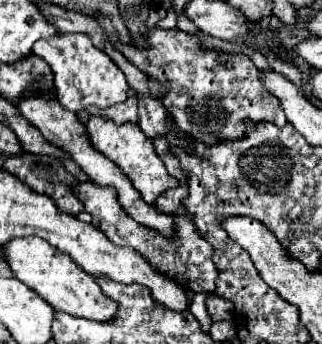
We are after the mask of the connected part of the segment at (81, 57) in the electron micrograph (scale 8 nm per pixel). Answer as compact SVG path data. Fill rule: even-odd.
M56 34L42 38L34 44L34 54L44 58L54 74L54 86L58 102L72 112L82 112L90 106L108 108L128 98L128 82L122 70L112 62L108 54L102 54L86 34Z

